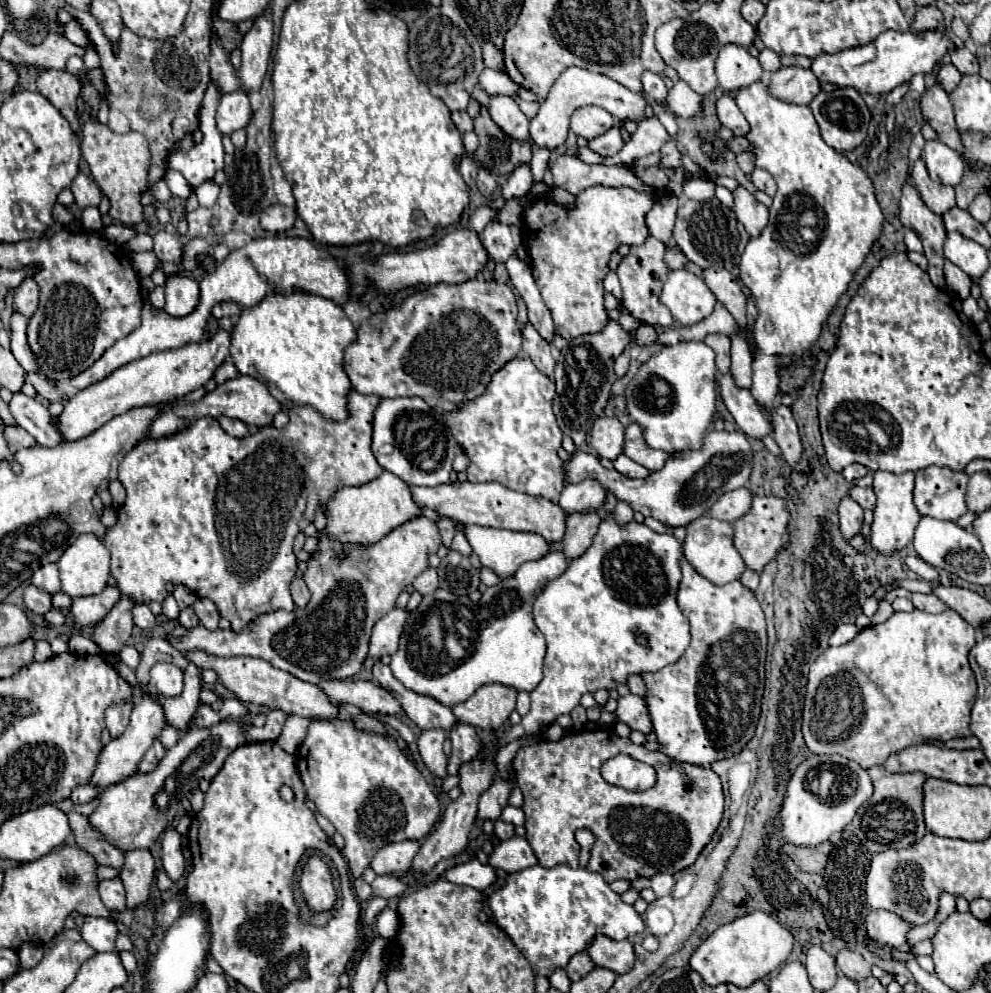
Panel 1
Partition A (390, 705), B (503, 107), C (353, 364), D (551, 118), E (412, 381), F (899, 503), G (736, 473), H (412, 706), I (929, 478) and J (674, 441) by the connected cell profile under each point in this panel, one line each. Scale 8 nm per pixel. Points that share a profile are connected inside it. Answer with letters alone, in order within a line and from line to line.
A
B
C E
D
F
G
H
I
J

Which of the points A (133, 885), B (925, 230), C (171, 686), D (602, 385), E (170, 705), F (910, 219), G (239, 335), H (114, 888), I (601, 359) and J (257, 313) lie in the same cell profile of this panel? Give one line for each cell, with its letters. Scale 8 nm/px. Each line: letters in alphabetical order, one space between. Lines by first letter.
A
B F
C
D I
E
G J
H

